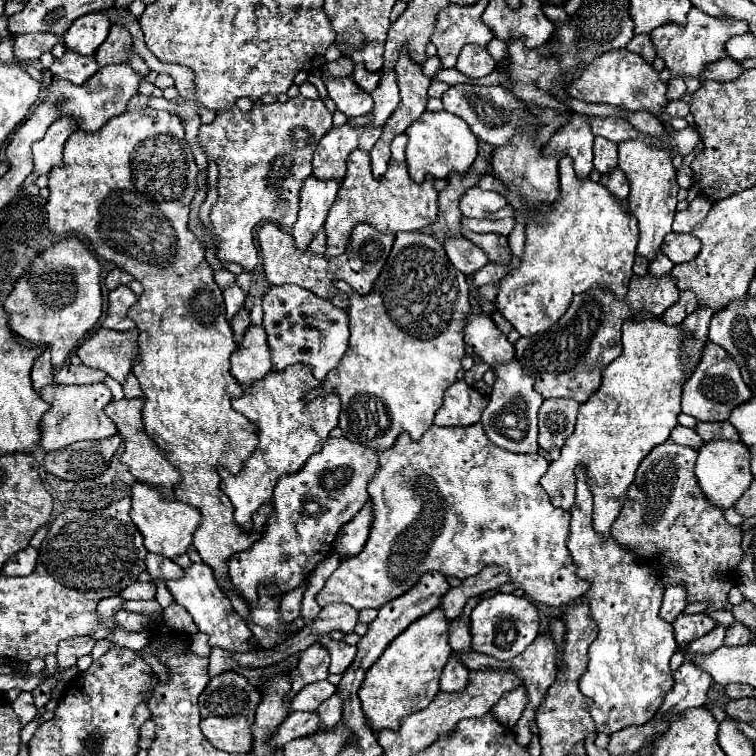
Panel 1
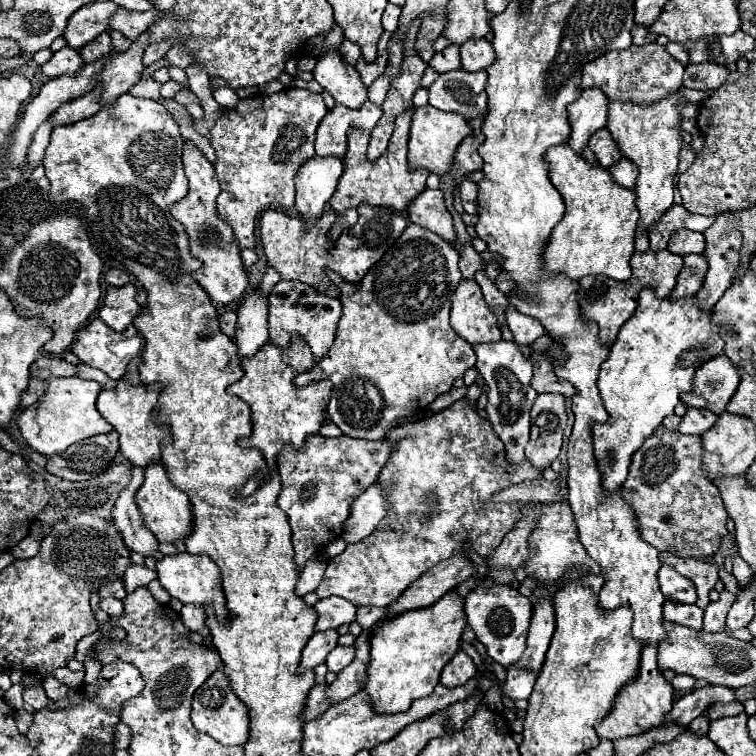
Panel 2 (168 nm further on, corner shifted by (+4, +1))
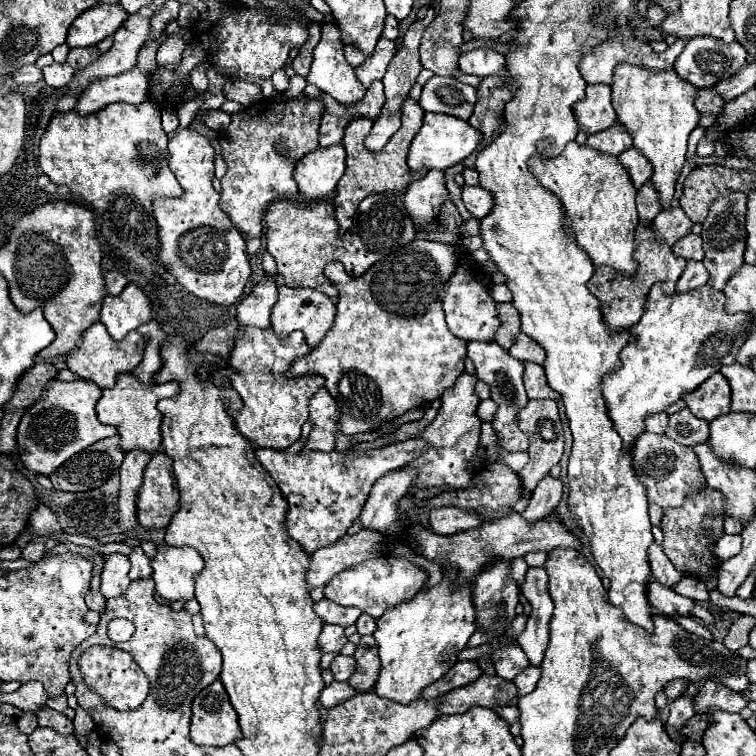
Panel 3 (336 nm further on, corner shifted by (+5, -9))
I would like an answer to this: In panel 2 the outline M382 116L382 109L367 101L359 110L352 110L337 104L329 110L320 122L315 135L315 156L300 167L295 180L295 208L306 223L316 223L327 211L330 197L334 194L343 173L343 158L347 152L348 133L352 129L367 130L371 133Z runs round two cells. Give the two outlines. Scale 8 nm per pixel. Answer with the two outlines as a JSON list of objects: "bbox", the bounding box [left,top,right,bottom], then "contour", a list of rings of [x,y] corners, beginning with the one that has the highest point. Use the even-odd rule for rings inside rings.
[{"bbox":[315,101,382,158],"contour":[[[367,101],[359,110],[337,104],[320,122],[315,135],[315,156],[344,158],[348,146],[348,133],[352,129],[371,133],[382,116],[382,109]]]},{"bbox":[295,156,343,223],"contour":[[[313,156],[300,167],[295,180],[295,208],[306,223],[316,223],[327,211],[343,173],[343,159]]]}]

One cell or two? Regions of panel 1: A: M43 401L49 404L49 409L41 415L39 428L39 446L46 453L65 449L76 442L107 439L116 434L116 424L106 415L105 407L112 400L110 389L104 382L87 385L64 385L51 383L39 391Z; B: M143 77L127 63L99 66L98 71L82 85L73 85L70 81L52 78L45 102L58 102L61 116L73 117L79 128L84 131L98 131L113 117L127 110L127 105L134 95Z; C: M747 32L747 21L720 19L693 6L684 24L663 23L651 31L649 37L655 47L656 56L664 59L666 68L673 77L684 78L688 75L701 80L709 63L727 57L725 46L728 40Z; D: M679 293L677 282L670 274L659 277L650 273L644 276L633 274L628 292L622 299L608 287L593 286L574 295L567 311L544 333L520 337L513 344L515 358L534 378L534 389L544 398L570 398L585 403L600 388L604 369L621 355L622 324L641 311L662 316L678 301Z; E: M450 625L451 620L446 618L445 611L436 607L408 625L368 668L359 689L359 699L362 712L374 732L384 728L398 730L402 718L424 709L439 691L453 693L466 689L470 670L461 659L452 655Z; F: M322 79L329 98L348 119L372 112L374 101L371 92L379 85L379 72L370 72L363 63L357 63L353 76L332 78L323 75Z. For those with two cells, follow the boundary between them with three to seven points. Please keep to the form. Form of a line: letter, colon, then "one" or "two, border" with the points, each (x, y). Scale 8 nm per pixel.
A: one
B: one
C: one
D: one
E: two, border (452, 655), (441, 670), (438, 681), (441, 690)
F: two, border (353, 76), (355, 81), (370, 93)

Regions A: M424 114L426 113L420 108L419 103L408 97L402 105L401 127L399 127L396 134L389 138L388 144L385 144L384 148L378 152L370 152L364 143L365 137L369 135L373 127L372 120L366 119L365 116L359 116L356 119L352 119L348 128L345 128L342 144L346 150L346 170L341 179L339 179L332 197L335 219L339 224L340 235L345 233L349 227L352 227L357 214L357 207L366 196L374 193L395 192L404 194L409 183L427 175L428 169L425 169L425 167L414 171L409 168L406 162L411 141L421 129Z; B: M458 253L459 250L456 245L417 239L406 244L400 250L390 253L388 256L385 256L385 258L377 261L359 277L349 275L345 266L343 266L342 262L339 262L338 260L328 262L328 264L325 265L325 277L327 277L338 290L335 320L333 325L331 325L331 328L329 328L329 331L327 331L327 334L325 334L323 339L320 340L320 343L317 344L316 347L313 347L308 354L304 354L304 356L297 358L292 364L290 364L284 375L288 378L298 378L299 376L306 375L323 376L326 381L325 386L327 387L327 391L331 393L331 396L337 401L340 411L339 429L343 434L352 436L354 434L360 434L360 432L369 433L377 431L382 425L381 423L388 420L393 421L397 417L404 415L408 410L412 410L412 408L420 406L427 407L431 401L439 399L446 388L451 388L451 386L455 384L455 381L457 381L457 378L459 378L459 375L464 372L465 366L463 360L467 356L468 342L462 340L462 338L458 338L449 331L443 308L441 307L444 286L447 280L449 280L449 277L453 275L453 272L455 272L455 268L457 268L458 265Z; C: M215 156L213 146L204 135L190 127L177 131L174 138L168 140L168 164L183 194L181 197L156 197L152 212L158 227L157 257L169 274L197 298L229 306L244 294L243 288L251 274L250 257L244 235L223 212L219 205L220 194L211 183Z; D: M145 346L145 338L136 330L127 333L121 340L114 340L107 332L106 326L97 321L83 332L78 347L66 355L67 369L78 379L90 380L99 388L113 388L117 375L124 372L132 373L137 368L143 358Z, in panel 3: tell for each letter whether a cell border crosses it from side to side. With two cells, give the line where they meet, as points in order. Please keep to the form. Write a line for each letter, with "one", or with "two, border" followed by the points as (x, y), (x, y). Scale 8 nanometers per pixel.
A: one
B: one
C: one
D: one

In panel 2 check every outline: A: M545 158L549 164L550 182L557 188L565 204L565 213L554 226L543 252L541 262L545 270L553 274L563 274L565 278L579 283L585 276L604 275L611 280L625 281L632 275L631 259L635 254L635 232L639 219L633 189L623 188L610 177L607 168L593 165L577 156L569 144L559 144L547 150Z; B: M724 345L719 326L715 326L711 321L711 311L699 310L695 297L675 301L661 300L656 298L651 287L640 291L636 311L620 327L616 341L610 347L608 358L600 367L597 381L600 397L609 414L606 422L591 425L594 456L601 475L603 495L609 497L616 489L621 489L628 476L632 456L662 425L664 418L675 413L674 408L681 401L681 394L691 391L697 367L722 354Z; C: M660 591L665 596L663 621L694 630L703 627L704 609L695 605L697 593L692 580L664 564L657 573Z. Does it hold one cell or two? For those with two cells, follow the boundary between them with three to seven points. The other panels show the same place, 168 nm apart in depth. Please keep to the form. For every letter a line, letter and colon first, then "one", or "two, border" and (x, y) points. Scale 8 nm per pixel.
A: one
B: one
C: two, border (665, 601), (669, 600), (694, 605)

